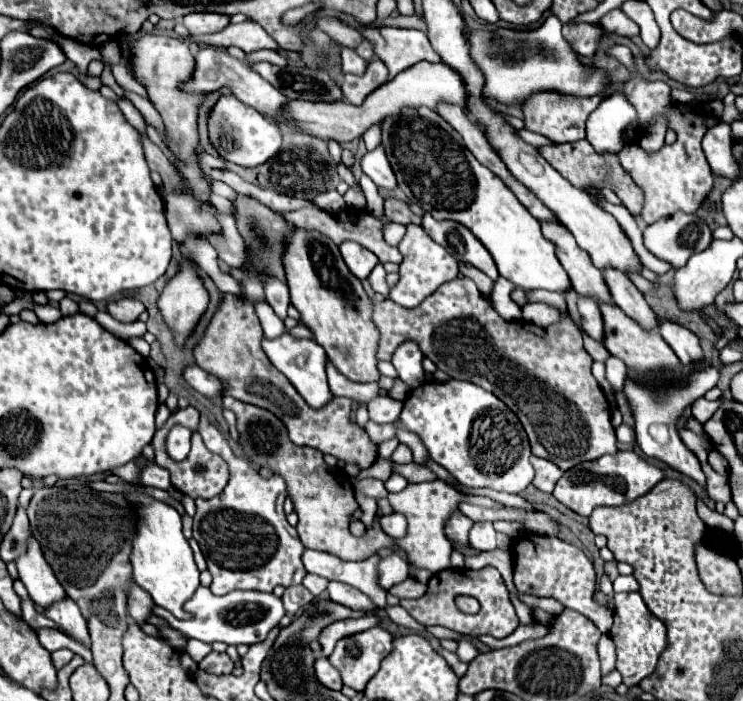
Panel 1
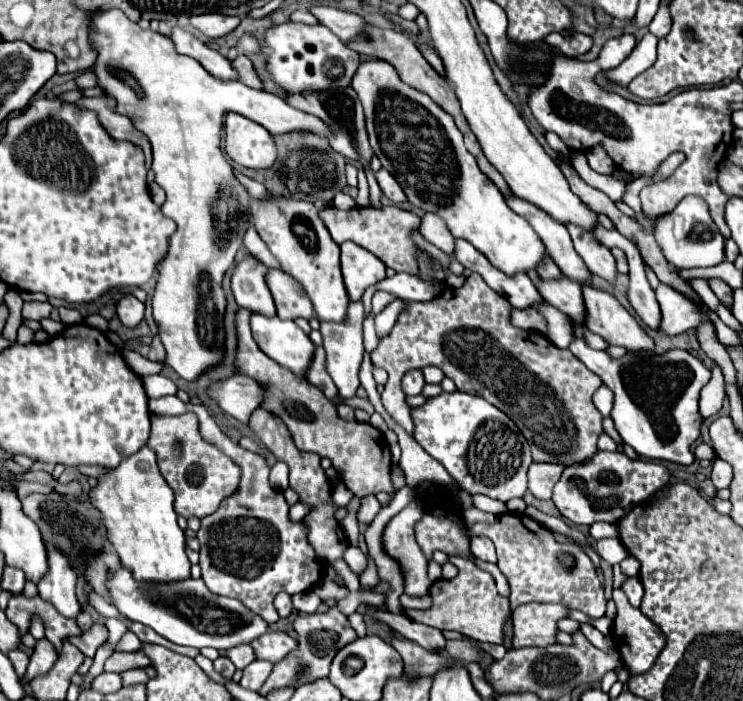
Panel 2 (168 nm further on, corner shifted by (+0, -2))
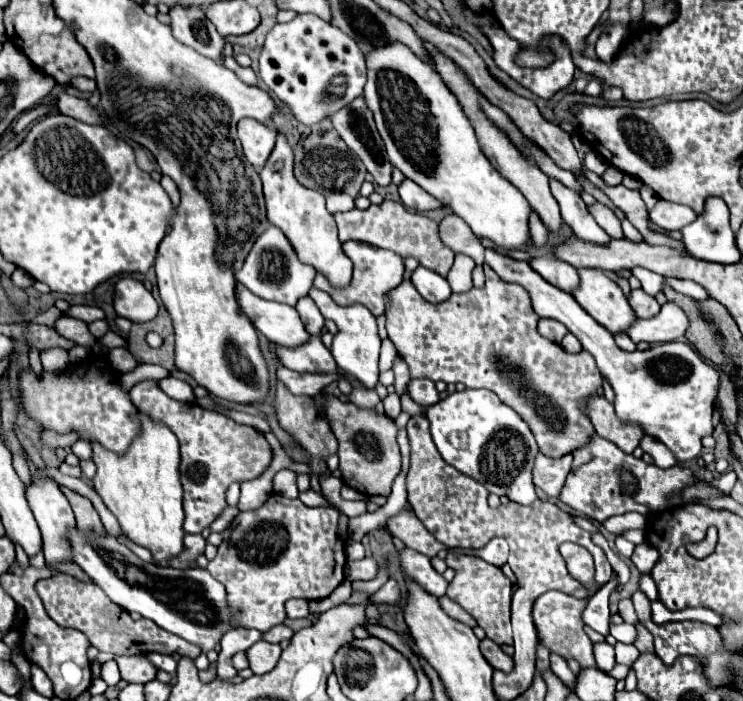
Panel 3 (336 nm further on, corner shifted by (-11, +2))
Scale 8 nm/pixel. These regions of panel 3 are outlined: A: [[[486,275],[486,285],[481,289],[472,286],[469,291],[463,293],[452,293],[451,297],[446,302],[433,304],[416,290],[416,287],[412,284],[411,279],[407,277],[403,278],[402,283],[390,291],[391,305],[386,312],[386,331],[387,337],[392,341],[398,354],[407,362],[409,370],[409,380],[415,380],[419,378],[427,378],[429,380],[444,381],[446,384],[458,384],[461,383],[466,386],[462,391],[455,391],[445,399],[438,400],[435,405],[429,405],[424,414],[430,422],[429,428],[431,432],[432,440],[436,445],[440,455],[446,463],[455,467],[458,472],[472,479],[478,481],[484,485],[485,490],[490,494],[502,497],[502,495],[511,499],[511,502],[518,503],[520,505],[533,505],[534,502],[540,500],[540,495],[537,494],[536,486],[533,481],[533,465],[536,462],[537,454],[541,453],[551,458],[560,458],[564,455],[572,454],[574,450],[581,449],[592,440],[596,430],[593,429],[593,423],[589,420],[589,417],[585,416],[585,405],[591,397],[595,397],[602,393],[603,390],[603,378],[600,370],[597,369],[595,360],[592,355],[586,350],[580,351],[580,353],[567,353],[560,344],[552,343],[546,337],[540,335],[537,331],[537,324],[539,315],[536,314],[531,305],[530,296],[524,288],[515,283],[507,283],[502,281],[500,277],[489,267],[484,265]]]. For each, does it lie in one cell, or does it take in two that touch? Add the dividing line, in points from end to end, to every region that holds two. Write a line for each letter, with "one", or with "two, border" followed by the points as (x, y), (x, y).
A: two, border (466, 388), (487, 388), (491, 390), (528, 425), (540, 452)

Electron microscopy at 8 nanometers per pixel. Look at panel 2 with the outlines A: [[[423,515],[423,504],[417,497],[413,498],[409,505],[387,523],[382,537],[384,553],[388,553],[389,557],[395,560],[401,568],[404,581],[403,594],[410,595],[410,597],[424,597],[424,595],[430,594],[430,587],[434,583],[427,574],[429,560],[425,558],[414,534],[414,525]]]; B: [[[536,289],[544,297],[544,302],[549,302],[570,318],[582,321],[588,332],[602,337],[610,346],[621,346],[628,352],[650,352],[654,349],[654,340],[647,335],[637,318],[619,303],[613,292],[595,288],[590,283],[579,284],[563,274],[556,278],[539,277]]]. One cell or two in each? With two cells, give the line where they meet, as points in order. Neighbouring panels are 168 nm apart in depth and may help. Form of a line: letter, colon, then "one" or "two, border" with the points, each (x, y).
A: one
B: two, border (582, 284), (583, 303), (583, 322)

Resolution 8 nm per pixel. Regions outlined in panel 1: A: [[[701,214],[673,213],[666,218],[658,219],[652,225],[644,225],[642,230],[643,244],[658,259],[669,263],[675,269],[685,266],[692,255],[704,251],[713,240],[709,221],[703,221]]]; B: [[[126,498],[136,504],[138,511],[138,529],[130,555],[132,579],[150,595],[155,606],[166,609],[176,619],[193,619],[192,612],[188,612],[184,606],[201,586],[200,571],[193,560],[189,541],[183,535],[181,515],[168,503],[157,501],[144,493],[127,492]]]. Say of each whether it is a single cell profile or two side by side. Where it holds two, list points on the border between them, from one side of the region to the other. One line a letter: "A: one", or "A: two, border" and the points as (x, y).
A: one
B: one

